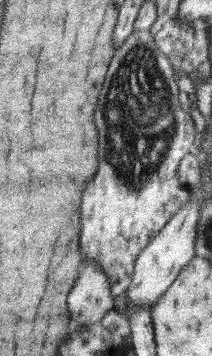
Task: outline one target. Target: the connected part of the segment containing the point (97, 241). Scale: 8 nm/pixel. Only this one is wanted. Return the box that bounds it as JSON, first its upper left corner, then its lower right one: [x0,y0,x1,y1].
[79,30,196,298]

